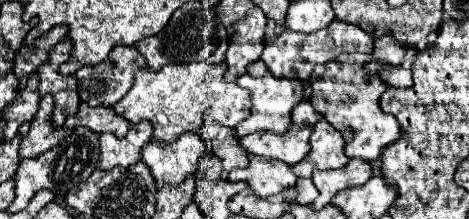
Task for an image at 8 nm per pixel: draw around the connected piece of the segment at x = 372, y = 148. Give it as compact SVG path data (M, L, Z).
M386 33L374 39L372 53L342 53L336 61L318 65L314 69L310 77L310 85L312 85L310 103L318 113L324 115L326 121L330 121L336 129L344 133L348 157L374 161L376 157L380 157L382 149L388 143L400 137L398 121L392 115L384 113L378 105L378 99L386 91L386 87L384 83L380 83L380 79L372 79L372 75L364 75L364 63L368 63L368 59L384 59L386 63L402 65L404 55L406 55L406 45L398 43L392 33Z

